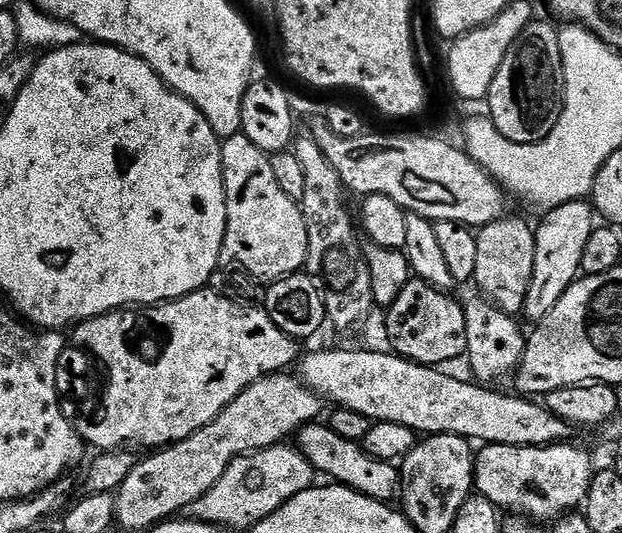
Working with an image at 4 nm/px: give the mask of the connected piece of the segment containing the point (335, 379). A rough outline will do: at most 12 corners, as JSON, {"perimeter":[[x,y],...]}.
{"perimeter":[[319,349],[303,384],[419,435],[554,445],[572,426],[394,352]]}

